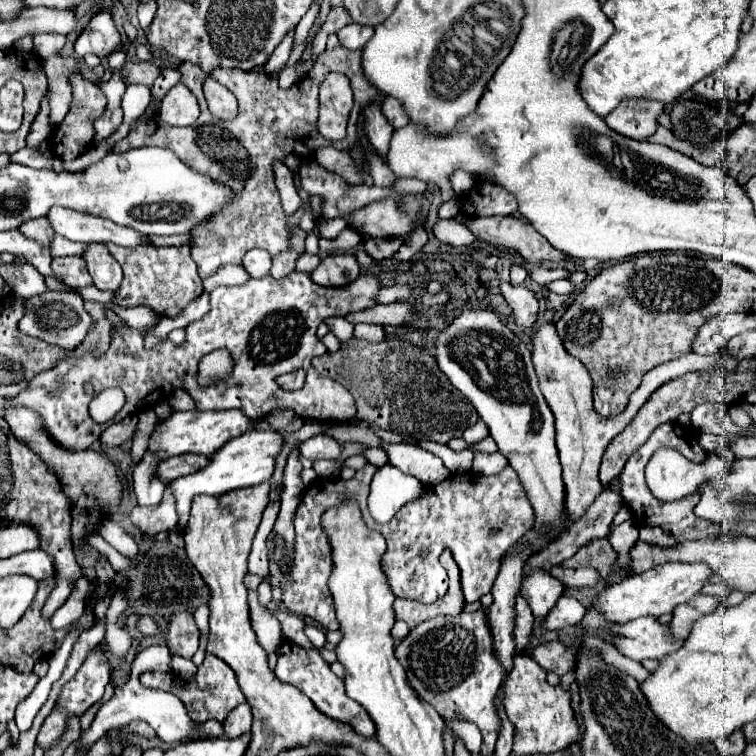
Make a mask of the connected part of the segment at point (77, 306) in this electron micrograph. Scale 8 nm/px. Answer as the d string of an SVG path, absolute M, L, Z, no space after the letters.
M47 290L45 294L41 294L37 298L27 298L25 306L27 306L25 318L21 318L21 322L19 322L21 332L41 338L49 344L57 344L61 348L79 346L85 340L87 332L93 328L93 318L83 308L83 298L75 296L75 294L59 294L59 292Z

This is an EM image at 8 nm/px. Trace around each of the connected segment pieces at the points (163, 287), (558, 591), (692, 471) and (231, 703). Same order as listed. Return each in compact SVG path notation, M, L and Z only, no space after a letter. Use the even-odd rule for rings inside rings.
M107 244L109 252L123 268L123 282L117 290L115 304L121 306L149 306L159 316L177 316L181 314L189 302L203 294L201 278L197 276L197 266L191 260L189 246L175 248L155 248L141 246L141 250L121 250L119 246Z
M535 570L529 574L521 586L521 594L525 594L525 600L537 620L545 620L545 616L555 606L557 598L563 594L561 582L555 582L555 578L545 570Z
M663 448L663 450L657 450L653 454L653 458L649 460L647 468L645 468L645 482L651 490L651 494L655 494L657 500L677 500L677 498L683 498L685 494L693 494L697 490L699 484L703 484L707 478L711 476L722 475L725 472L725 476L731 463L735 460L735 455L731 448L724 448L721 452L711 452L707 456L705 462L701 464L693 464L689 460L683 458L683 454L679 454L677 450L671 450L671 448Z
M211 654L205 656L203 664L199 666L199 670L193 678L181 678L175 672L145 672L145 674L141 674L141 684L145 688L167 690L167 692L175 694L185 704L185 708L189 710L189 716L195 722L205 722L211 718L225 722L229 712L245 702L245 696L237 684L235 672L221 658L211 656Z

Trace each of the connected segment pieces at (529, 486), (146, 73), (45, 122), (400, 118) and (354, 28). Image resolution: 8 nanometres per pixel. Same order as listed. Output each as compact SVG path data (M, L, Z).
M463 310L433 342L433 356L447 380L475 406L499 452L519 474L535 510L535 528L563 524L563 482L555 448L553 414L539 392L531 350L493 310Z
M127 62L121 70L127 84L143 83L150 90L154 82L154 64L150 62Z
M45 92L43 96L43 102L41 102L41 110L33 122L33 128L27 136L27 146L31 148L37 148L43 140L47 140L49 136L49 130L51 130L51 124L49 124L49 114L51 114L51 108L49 108L49 92Z
M387 96L387 98L383 100L383 106L381 106L381 108L383 108L383 114L387 116L387 120L389 120L395 128L401 128L401 126L409 124L409 116L407 116L403 104L401 104L397 98Z
M347 24L345 28L341 28L337 34L339 34L339 40L341 40L341 46L349 48L349 50L357 50L357 48L363 48L367 44L367 40L373 36L375 28L373 26L363 26L363 24Z

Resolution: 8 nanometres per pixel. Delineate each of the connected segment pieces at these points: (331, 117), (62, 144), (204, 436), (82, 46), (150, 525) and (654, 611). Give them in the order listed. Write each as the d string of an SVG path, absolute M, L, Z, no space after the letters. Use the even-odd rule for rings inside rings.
M329 72L319 91L319 132L329 140L343 138L343 124L353 108L353 90L345 74Z
M73 74L71 78L73 100L67 116L59 124L57 134L49 140L55 154L63 160L75 160L85 154L93 144L93 120L99 118L105 110L105 98L95 88L93 82L83 78L81 74Z
M191 410L191 412L173 412L167 420L163 420L157 430L151 436L149 448L157 452L161 458L171 458L177 454L215 454L219 448L223 448L231 438L237 438L245 434L249 428L253 428L255 422L249 420L241 410Z
M101 12L87 24L87 28L77 38L75 54L79 58L83 58L85 54L95 54L99 58L105 58L111 52L115 52L119 44L121 44L121 34L113 18L107 12Z
M171 482L165 486L163 500L157 506L147 506L147 508L135 506L131 512L131 520L141 532L149 536L175 528L179 522L179 516L175 510L175 496L173 496Z
M687 562L659 564L653 570L633 574L615 586L603 588L597 594L597 606L603 610L607 620L611 620L615 624L625 624L625 622L635 620L639 616L669 614L669 612L673 612L673 608L677 604L693 600L711 576L713 576L713 570L703 564L687 564Z

